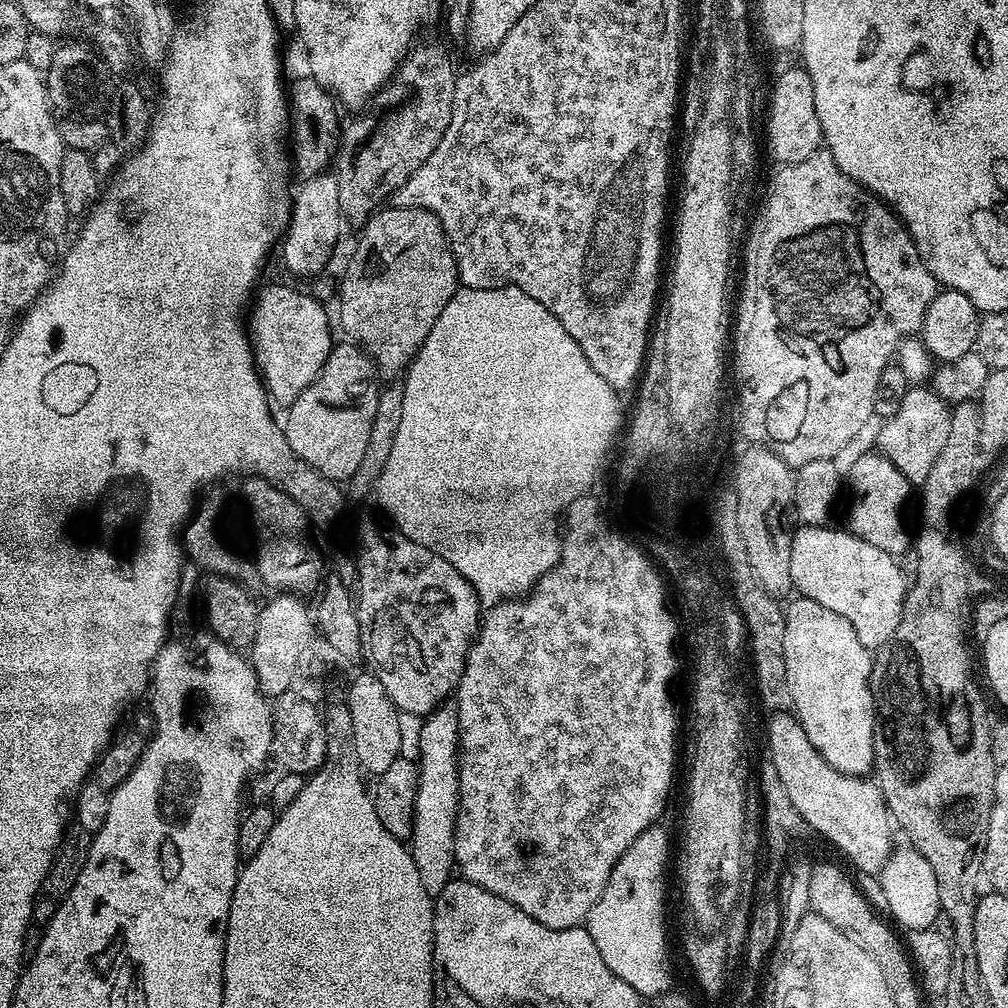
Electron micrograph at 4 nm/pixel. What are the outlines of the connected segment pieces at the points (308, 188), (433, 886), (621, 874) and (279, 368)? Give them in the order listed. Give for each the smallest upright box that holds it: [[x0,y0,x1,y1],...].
[[280,173,344,276],[410,706,460,896],[586,826,673,998],[250,284,334,410]]

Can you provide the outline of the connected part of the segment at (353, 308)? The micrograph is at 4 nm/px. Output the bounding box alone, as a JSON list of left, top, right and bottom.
[340,207,461,378]

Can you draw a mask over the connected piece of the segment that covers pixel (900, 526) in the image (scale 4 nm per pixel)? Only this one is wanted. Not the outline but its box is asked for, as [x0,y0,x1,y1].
[846,451,910,558]

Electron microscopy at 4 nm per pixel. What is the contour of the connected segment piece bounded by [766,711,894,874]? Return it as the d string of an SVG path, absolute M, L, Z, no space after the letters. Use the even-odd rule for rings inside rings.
M782 711L769 717L766 756L778 772L794 809L798 810L813 833L816 831L818 835L825 836L842 855L848 856L854 869L879 873L894 851L894 828L884 799L880 797L880 789L871 779L848 776L834 770L834 766L818 754L814 742L806 738L806 730L795 715Z

